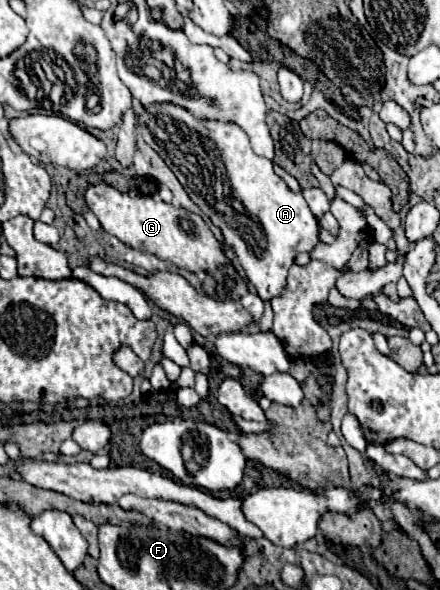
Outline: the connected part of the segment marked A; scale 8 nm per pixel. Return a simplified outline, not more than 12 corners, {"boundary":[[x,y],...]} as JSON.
{"boundary":[[171,103],[141,135],[261,299],[321,241],[239,125]]}

